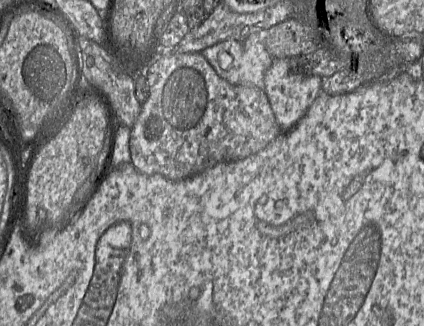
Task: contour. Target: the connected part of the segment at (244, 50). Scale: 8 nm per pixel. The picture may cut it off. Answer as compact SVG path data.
M264 31L252 33L243 40L227 39L201 54L227 82L260 89L264 89L264 75L274 60L264 45Z

